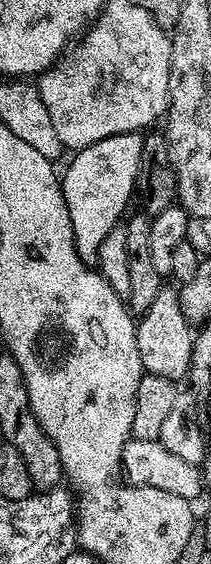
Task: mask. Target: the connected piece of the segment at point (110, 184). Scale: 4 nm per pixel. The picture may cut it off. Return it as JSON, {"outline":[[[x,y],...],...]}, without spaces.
{"outline":[[[140,132],[102,138],[102,142],[94,142],[94,146],[79,149],[73,155],[76,157],[68,169],[62,172],[60,188],[66,198],[66,210],[70,210],[74,246],[84,263],[89,266],[96,264],[102,238],[106,238],[106,234],[110,234],[110,230],[121,223],[122,217],[129,211],[128,203],[132,198],[134,200],[134,193],[137,191],[136,179],[142,162],[143,140],[144,136]]]}

